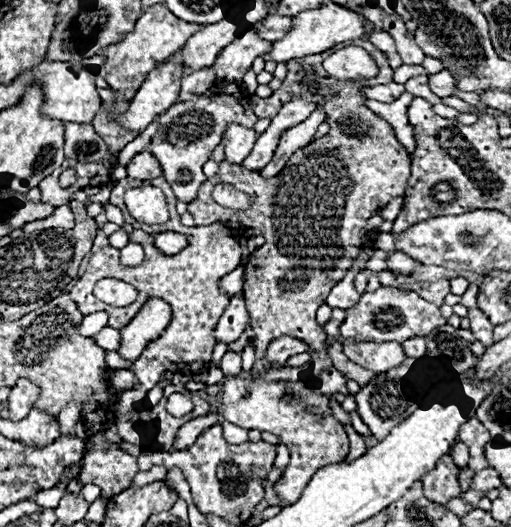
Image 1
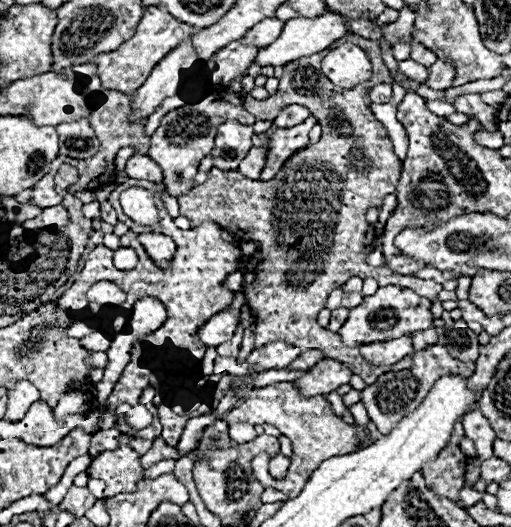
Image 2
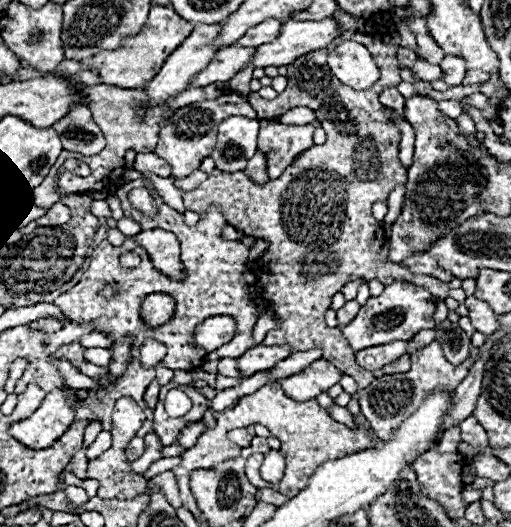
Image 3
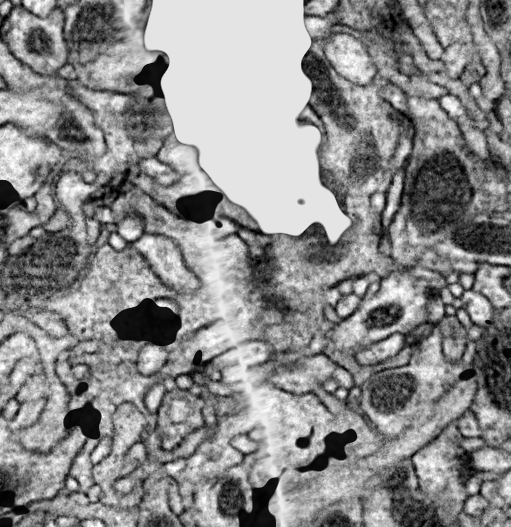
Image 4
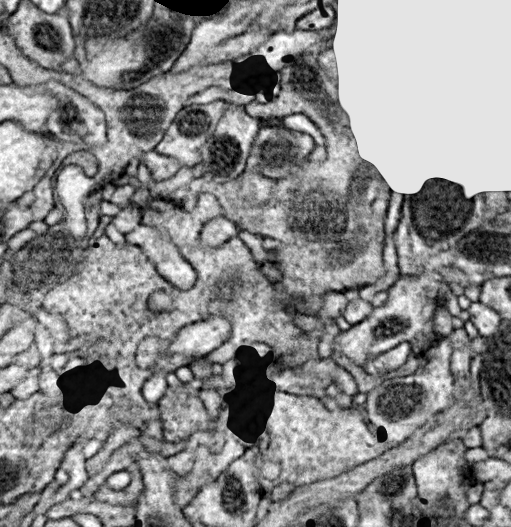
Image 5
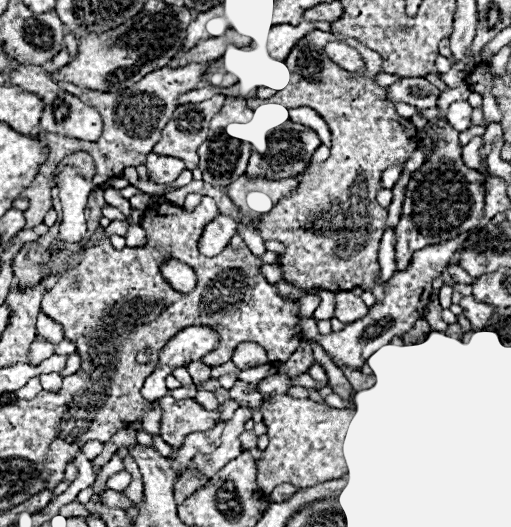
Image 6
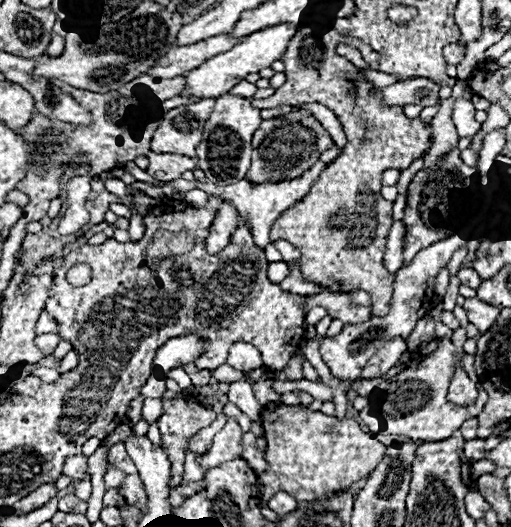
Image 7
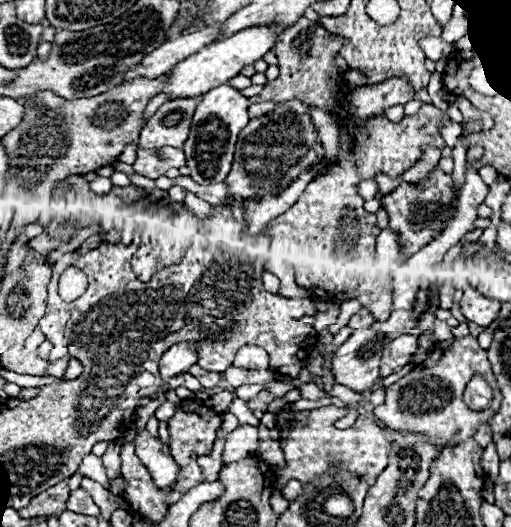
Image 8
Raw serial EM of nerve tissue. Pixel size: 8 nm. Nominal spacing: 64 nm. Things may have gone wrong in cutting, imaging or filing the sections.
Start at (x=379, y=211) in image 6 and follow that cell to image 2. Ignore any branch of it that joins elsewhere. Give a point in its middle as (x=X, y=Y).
(x=311, y=224)

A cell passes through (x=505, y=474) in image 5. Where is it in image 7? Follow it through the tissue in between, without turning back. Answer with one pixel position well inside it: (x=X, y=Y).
(x=510, y=451)

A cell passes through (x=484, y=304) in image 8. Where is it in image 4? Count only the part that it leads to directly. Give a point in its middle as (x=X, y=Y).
(x=480, y=310)

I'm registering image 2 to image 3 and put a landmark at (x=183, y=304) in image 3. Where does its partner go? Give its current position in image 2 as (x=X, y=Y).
(x=177, y=306)

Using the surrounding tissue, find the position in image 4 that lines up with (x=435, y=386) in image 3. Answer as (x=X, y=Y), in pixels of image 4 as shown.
(x=433, y=380)

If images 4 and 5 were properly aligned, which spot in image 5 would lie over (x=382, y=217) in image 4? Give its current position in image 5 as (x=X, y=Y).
(x=385, y=225)

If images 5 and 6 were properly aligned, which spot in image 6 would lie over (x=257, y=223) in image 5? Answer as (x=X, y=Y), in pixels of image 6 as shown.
(x=258, y=224)

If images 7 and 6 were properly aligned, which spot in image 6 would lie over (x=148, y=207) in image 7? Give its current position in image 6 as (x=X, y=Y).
(x=144, y=212)

